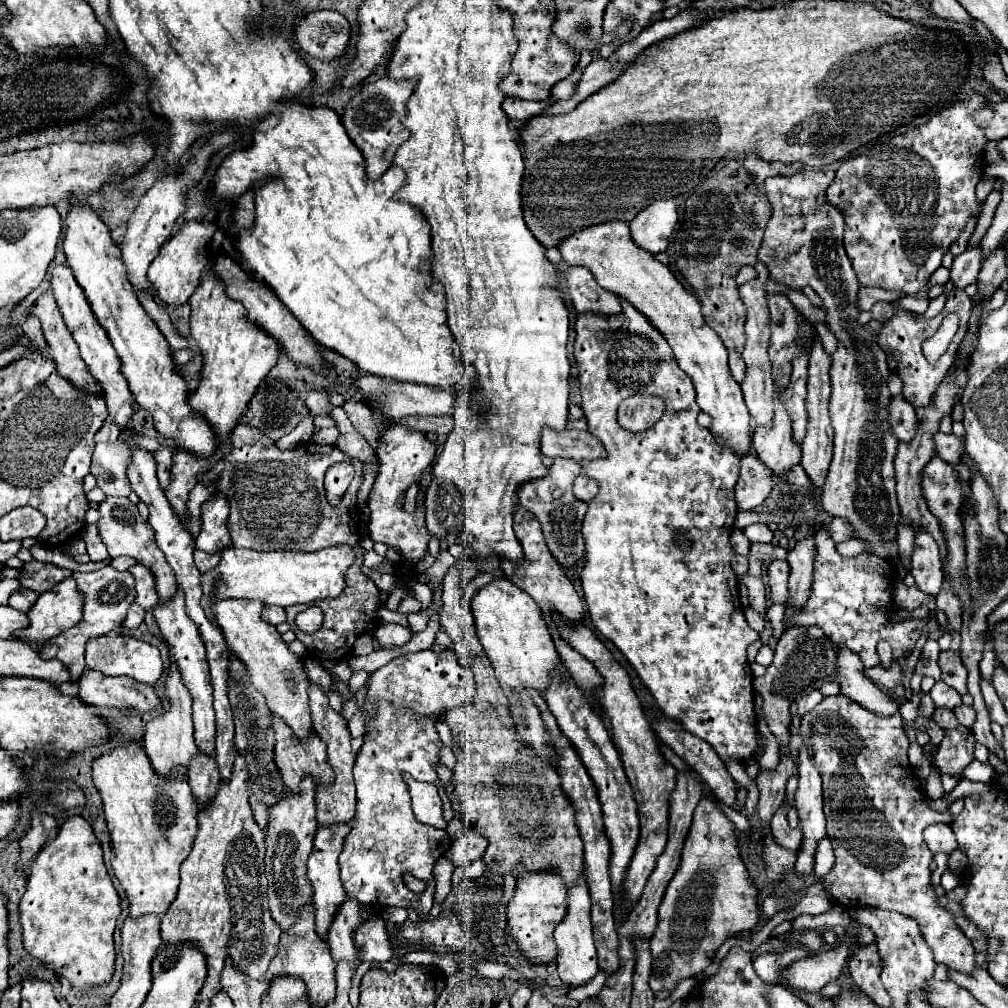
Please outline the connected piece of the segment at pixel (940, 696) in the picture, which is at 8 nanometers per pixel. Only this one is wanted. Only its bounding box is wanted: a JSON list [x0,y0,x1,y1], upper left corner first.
[930,681,962,709]

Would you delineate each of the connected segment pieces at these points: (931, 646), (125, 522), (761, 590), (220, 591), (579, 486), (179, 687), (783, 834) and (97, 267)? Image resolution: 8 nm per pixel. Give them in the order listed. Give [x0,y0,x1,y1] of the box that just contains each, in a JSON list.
[[910,639,941,687],[98,497,178,605],[738,573,766,611],[202,545,356,617],[574,475,598,501],[144,659,198,775],[772,809,800,851],[64,201,218,455]]

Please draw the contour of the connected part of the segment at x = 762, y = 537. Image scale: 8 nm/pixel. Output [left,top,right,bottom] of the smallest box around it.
[742,523,772,543]

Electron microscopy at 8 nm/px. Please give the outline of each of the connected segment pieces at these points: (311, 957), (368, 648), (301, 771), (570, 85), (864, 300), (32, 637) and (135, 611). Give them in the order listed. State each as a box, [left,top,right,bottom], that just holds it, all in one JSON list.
[[266,903,336,1007],[354,633,374,655],[270,713,328,791],[551,70,583,99],[856,287,904,311],[14,577,82,645],[124,603,144,629]]

